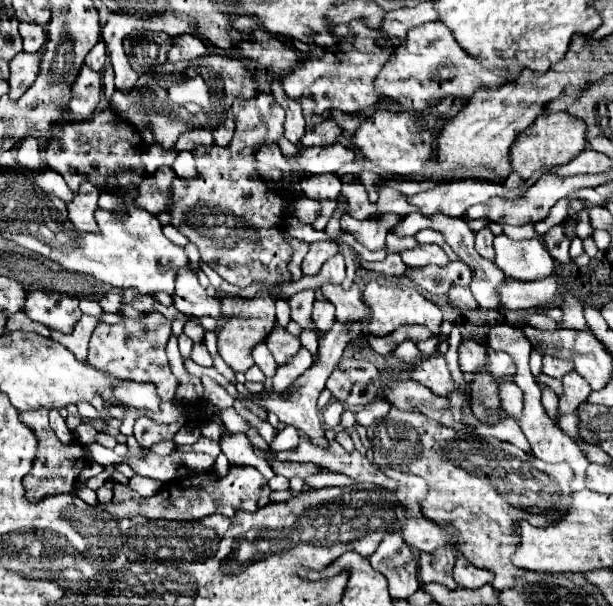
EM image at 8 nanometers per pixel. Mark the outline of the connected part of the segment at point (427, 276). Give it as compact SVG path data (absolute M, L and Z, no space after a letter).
M460 260L448 262L444 268L434 264L426 268L408 268L404 276L430 294L446 294L454 286L470 284L470 270Z

